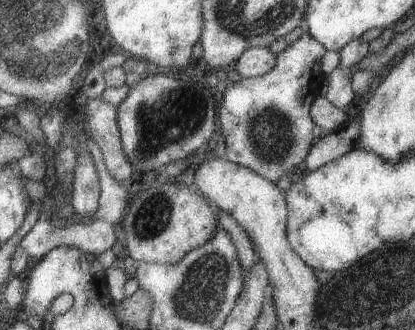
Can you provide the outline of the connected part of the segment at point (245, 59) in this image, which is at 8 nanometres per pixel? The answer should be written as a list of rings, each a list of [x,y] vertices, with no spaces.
[[[251,47],[237,58],[230,72],[235,78],[255,78],[267,74],[272,66],[275,66],[275,54],[268,47]]]

